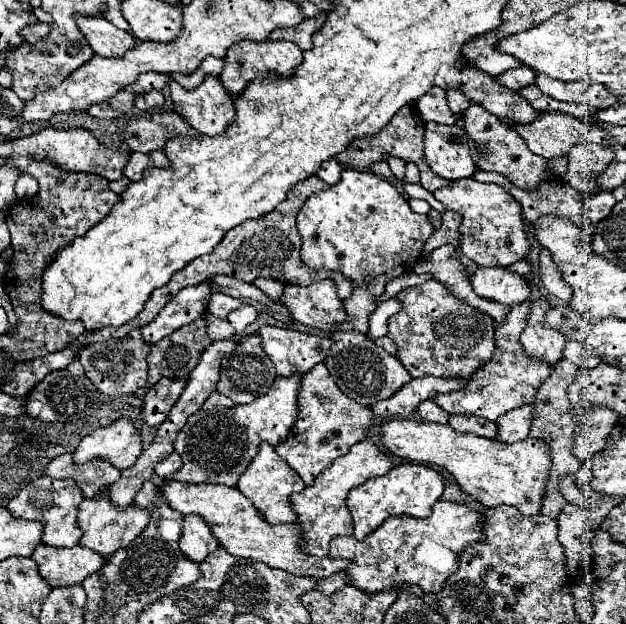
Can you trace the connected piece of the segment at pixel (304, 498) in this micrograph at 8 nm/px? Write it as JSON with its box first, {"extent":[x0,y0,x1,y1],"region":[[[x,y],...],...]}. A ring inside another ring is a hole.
{"extent":[292,440,392,558],"region":[[[362,440],[354,444],[344,456],[336,458],[332,466],[328,466],[312,486],[306,486],[302,492],[292,494],[292,510],[296,512],[296,524],[300,526],[300,550],[318,558],[328,556],[330,540],[334,536],[350,536],[352,534],[352,516],[346,508],[348,492],[368,478],[376,478],[386,474],[392,468],[386,454],[382,454],[370,440]]]}

